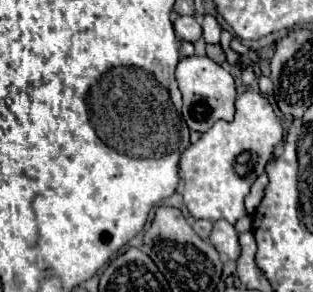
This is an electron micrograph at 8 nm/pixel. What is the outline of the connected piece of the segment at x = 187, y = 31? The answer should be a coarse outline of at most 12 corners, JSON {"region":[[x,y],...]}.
{"region":[[177,16],[179,38],[197,42],[201,26],[193,16]]}

